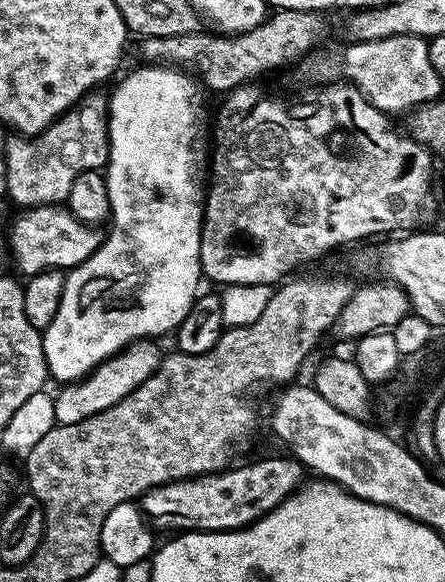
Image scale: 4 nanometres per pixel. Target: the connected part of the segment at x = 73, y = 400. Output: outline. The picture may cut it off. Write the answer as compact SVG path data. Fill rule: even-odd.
M138 341L128 349L123 349L118 355L112 356L105 363L101 363L87 377L80 381L66 385L65 390L54 397L55 421L61 425L76 425L77 422L85 418L92 417L93 414L101 410L108 409L109 406L116 405L122 398L128 396L152 373L159 368L163 357L156 341Z

